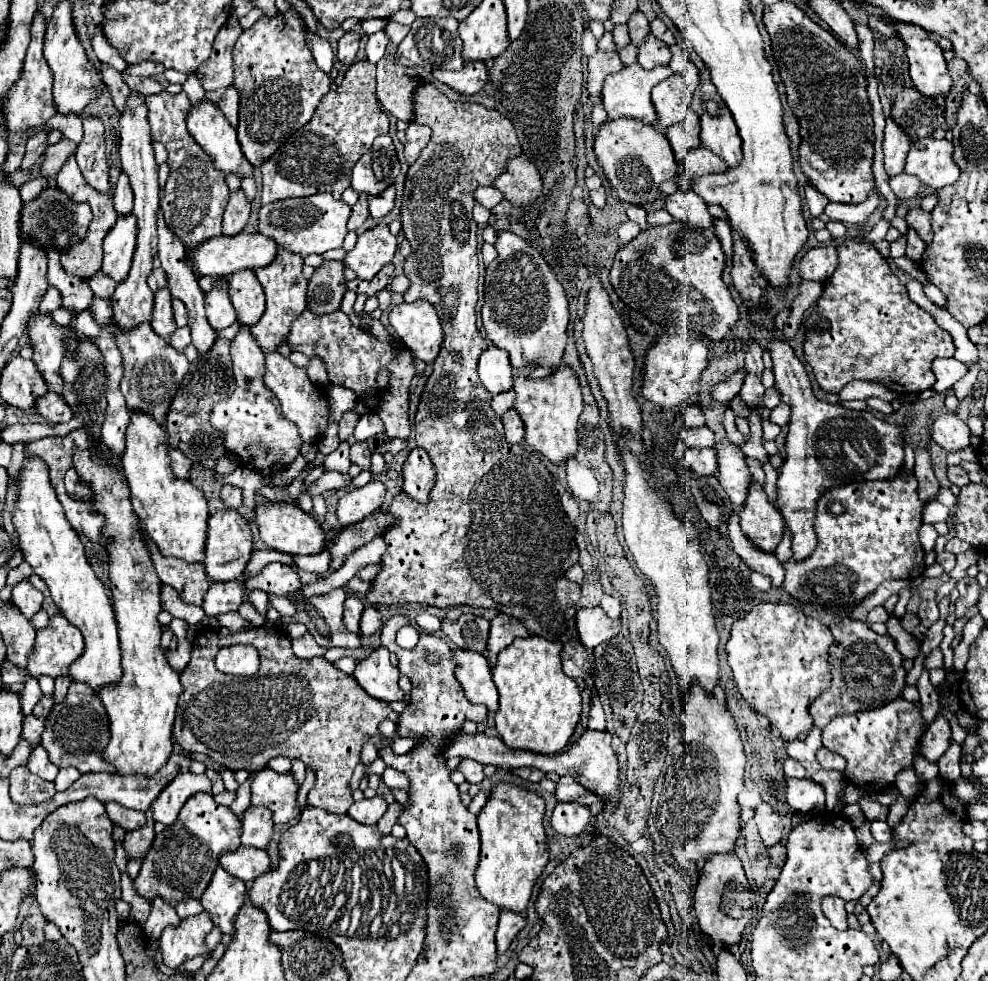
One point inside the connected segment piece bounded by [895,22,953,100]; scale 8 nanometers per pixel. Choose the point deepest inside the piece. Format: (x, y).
(929, 74)

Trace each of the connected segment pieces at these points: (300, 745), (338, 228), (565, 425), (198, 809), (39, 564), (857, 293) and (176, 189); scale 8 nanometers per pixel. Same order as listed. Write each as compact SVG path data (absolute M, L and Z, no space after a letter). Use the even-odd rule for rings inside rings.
M281 626L247 628L225 638L215 630L199 628L191 662L179 680L183 694L177 704L173 736L183 750L205 752L233 772L241 768L259 772L277 756L299 758L315 774L315 786L307 796L309 806L335 814L345 814L353 804L347 782L367 740L379 742L379 746L391 740L395 754L409 754L417 746L417 738L401 738L397 732L385 738L379 732L379 724L391 720L399 726L399 714L387 702L371 698L353 676L335 670L323 658L299 660ZM225 644L253 644L261 658L259 672L252 677L238 677L215 670L213 660Z
M315 194L309 198L291 198L271 204L271 218L265 218L265 236L273 238L287 252L299 254L323 254L333 248L341 248L347 234L347 220L351 206L343 200L335 200L331 194Z
M561 366L553 378L543 378L537 382L529 378L515 378L513 390L517 392L513 408L525 424L525 442L553 464L565 464L567 460L575 458L577 420L583 412L583 398L575 372L569 366Z
M195 794L181 808L177 822L167 826L161 834L155 834L151 850L143 858L141 870L133 880L137 894L145 900L163 898L173 908L189 898L199 900L219 866L219 858L241 846L239 836L241 820L227 806L217 804L211 794Z
M37 458L23 460L23 472L17 482L19 498L13 512L13 524L19 534L21 550L25 560L31 564L33 572L49 586L51 598L59 612L81 630L85 638L83 656L69 668L69 678L73 682L85 682L95 692L103 686L115 684L121 678L121 650L117 638L115 612L109 604L103 582L95 576L93 568L85 558L85 548L77 532L69 526L61 504L57 502L55 490L49 482L47 466Z
M845 240L837 250L839 266L825 282L825 292L817 300L817 312L811 312L803 322L805 360L813 368L821 390L827 394L839 394L839 390L851 380L879 382L897 394L917 394L931 388L933 374L929 366L933 358L955 354L951 334L939 328L927 310L909 300L905 286L891 272L887 258L883 258L871 242L857 244L853 240Z
M159 92L153 96L146 96L145 104L148 109L148 121L151 126L151 138L155 142L161 142L169 152L169 180L161 192L161 210L167 228L185 244L187 250L197 248L199 244L221 236L221 220L229 198L229 188L225 184L225 176L217 174L213 170L213 164L209 158L205 158L205 152L197 142L193 142L193 136L187 130L187 114L191 110L191 102L185 92L181 94L169 94Z

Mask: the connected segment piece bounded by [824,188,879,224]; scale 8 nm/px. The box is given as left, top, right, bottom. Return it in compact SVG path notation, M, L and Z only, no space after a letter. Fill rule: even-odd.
M871 190L869 196L861 204L835 204L829 202L825 208L825 216L837 220L841 224L863 224L869 220L873 210L879 206L879 190Z

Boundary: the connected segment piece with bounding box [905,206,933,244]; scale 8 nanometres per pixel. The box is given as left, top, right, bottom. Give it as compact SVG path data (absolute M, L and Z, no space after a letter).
M911 208L905 216L907 228L915 228L915 232L919 234L919 238L923 242L931 242L933 240L933 232L931 232L931 222L929 222L929 212L923 212L921 208Z

